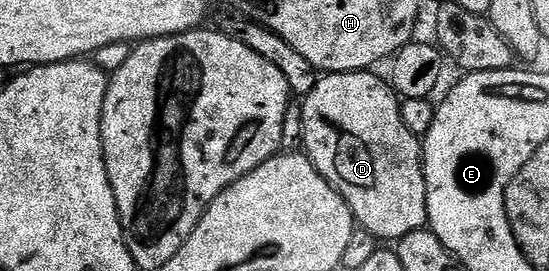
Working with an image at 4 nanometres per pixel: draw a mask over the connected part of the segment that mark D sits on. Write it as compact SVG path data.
M355 70L351 74L326 73L324 76L318 77L313 91L300 103L300 108L303 112L301 141L303 143L304 153L313 162L314 168L332 184L335 192L339 192L339 196L343 196L343 200L351 208L354 223L360 229L374 234L378 240L385 240L385 238L400 240L400 238L407 236L411 232L426 229L429 221L429 213L427 212L427 184L425 183L425 164L423 161L423 142L418 135L412 134L409 131L407 124L403 124L401 102L392 85L382 75L381 79L379 75L373 73L377 72Z

